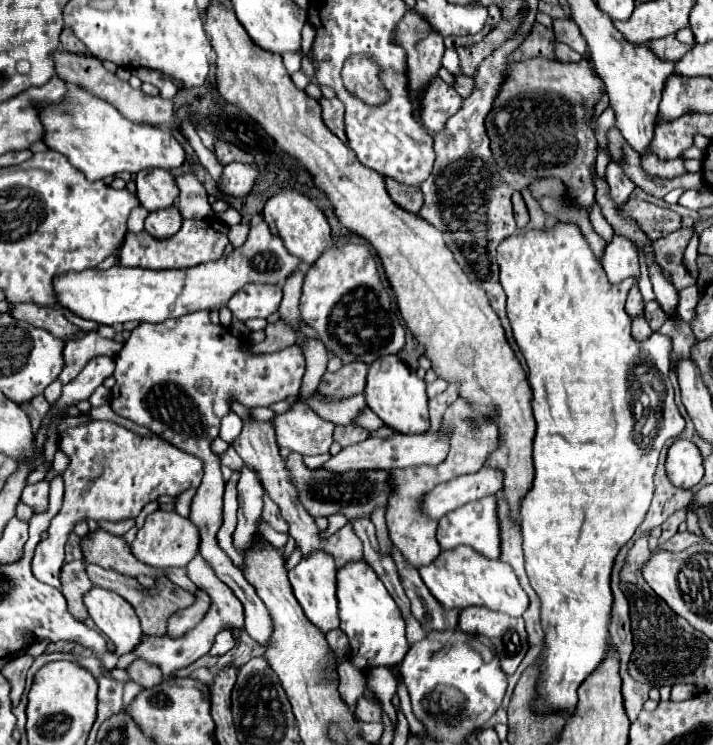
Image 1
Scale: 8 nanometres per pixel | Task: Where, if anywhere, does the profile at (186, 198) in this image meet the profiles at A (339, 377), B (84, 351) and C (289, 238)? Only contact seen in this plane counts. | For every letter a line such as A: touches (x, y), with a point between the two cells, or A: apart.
A: apart
B: apart
C: apart

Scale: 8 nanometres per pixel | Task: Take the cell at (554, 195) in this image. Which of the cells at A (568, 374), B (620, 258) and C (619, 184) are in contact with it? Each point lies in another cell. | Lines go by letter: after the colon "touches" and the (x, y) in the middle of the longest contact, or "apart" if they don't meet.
A: touches (581, 233)
B: touches (603, 251)
C: apart

